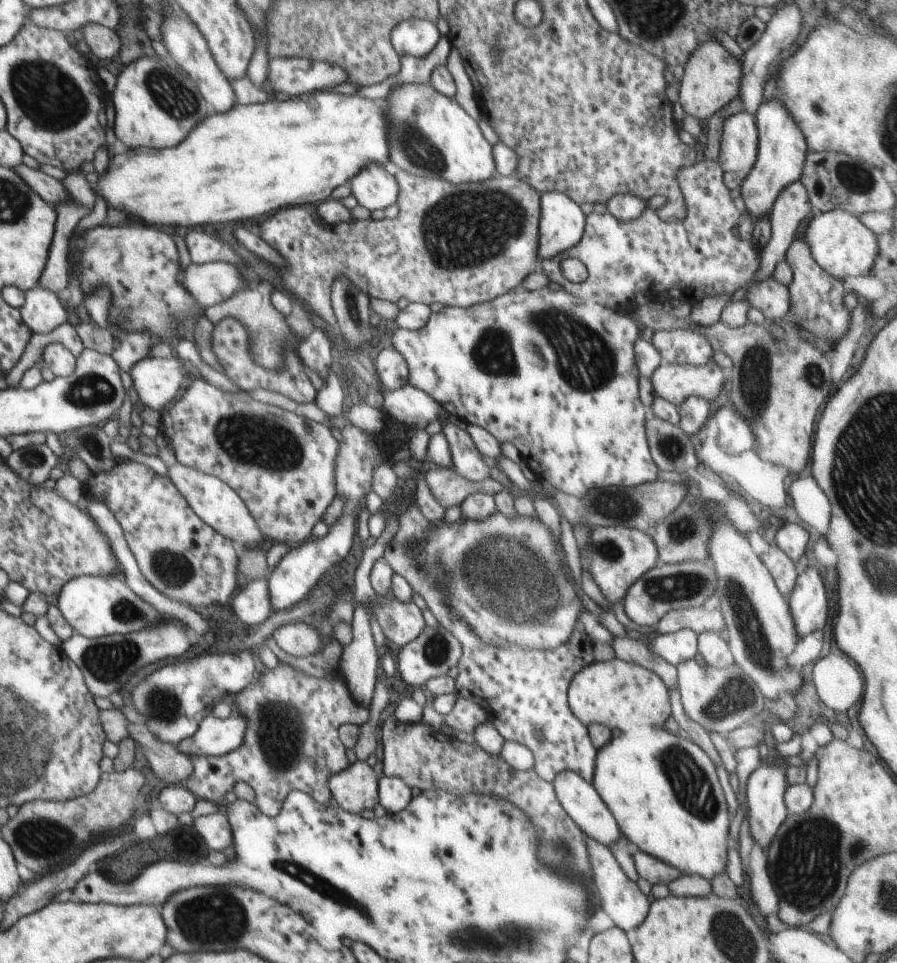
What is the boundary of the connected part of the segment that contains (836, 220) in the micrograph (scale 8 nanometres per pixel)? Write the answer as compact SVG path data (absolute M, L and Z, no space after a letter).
M830 210L812 215L805 222L802 233L818 266L841 281L847 276L859 277L870 274L879 254L876 234L870 228L866 228L858 216L846 210Z

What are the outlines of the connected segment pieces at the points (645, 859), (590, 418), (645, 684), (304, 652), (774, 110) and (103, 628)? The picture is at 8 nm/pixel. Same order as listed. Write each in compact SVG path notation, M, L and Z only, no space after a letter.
M633 848L633 860L639 878L647 880L652 885L668 885L682 875L680 870L674 870L671 864Z
M518 286L507 294L486 303L478 303L469 308L444 306L440 312L432 312L428 322L420 329L397 328L390 332L392 347L406 360L408 366L408 382L414 388L432 396L446 412L466 423L480 426L488 430L498 442L510 442L520 452L522 461L536 478L563 494L584 498L593 488L604 486L638 486L644 482L657 480L658 469L646 440L644 422L648 417L648 409L640 401L639 371L635 362L634 344L641 338L642 328L636 320L614 312L612 308L600 306L593 301L576 297L562 288L543 288L533 292Z
M612 658L606 662L594 662L575 674L571 682L567 700L570 711L582 724L602 724L610 731L614 728L630 728L644 720L652 726L662 726L671 716L669 690L654 672L624 662L620 658Z
M306 622L280 626L274 632L274 640L278 642L280 650L295 657L308 657L321 652L322 648L320 630Z
M777 98L764 101L755 113L755 122L759 137L757 160L742 183L742 198L746 212L760 220L772 211L772 204L778 198L780 190L787 188L792 182L800 181L805 166L807 143L804 134L794 122L788 108Z
M81 576L72 578L62 592L54 599L62 617L75 633L82 634L86 638L95 637L128 636L138 630L146 630L150 626L158 626L164 618L172 620L172 616L158 612L151 604L148 604L132 591L123 580L114 576L102 578L102 576Z

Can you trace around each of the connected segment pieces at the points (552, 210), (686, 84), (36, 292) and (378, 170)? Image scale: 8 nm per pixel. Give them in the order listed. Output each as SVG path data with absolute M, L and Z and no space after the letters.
M558 190L540 195L538 258L554 258L576 246L585 232L586 216L580 205Z
M717 41L704 42L691 52L680 80L680 104L684 113L700 120L710 119L716 112L739 96L742 63Z
M38 284L26 290L24 306L19 308L26 326L34 333L49 334L67 322L66 309L61 304L61 294Z
M370 164L368 168L362 168L360 174L354 176L349 184L358 205L371 212L384 211L387 207L397 204L398 182L395 176L391 176L378 164Z

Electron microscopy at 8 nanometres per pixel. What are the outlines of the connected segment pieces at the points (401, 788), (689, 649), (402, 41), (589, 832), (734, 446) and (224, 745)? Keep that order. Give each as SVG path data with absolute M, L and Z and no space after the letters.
M382 776L377 782L379 804L389 814L398 814L412 801L412 790L399 777Z
M690 628L674 633L656 634L648 644L650 652L660 656L674 667L692 660L699 653L697 634Z
M410 18L392 30L391 44L398 55L424 58L438 44L441 36L436 23L422 18Z
M568 770L558 774L552 784L558 802L560 802L568 817L584 832L584 835L594 838L596 842L600 842L600 844L609 848L612 848L611 846L620 840L620 836L622 836L620 826L618 826L618 822L614 819L608 806L604 804L604 800L594 789L593 782L586 782L580 774Z
M726 404L715 415L718 432L718 448L729 456L751 450L756 436L744 416L740 416L733 405Z
M237 709L228 718L210 715L200 722L194 736L180 742L180 748L186 754L221 756L243 744L246 730L248 720L244 710Z

